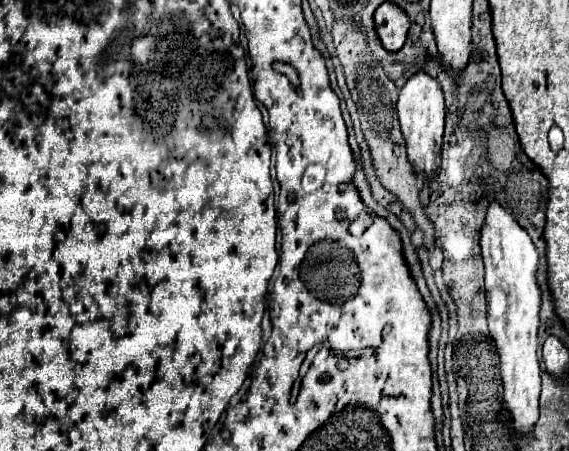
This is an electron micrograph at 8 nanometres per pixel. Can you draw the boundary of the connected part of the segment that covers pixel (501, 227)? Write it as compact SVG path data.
M496 200L488 202L486 218L484 218L484 224L482 224L482 230L480 230L480 248L482 248L482 258L484 258L484 266L486 266L486 302L488 302L486 316L488 316L490 336L496 342L498 356L500 356L500 374L502 374L502 384L504 384L504 402L506 402L506 408L510 410L512 418L514 418L514 428L518 432L522 432L522 434L530 434L530 430L534 428L534 424L538 420L538 396L540 396L540 366L538 366L538 356L536 356L536 350L538 350L538 330L540 330L540 300L542 300L540 298L540 286L538 286L538 280L536 280L536 274L538 274L538 252L536 252L534 242L526 234L526 230Z

